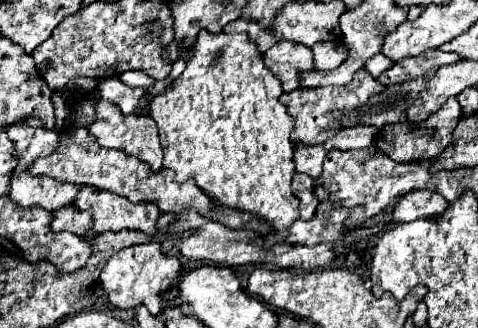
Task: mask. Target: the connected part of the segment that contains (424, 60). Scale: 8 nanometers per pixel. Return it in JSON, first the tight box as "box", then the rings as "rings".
{"box":[379,49,461,85],"rings":[[[429,49],[417,57],[407,57],[397,61],[391,69],[387,69],[379,79],[383,85],[395,85],[403,81],[411,81],[417,77],[433,77],[435,71],[443,65],[451,65],[459,61],[461,57],[457,53],[445,53],[439,49]]]}

